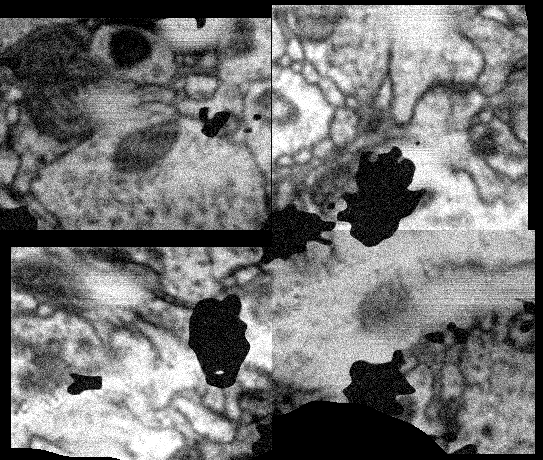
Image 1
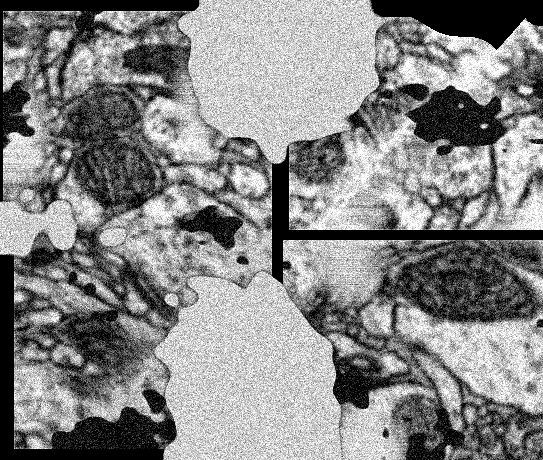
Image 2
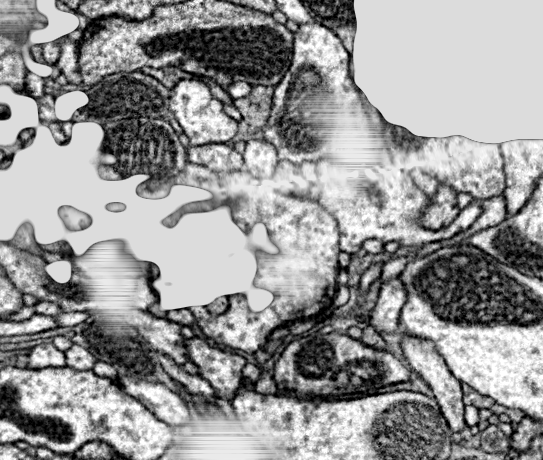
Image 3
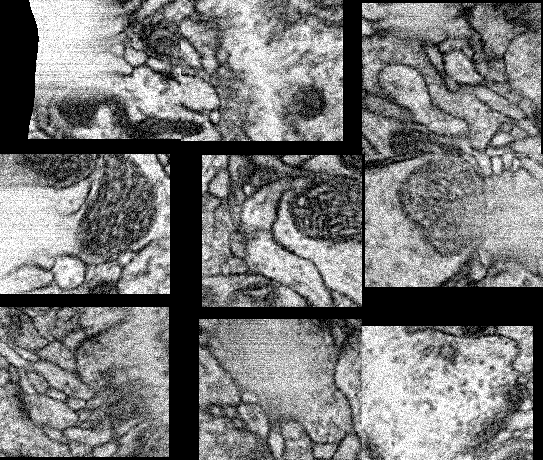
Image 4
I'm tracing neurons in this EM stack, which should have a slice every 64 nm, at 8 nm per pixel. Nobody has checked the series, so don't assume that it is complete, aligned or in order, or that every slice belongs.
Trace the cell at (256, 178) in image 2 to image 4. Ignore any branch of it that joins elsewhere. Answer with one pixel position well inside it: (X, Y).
(69, 272)

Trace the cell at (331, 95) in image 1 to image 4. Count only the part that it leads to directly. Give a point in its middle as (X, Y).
(277, 444)

